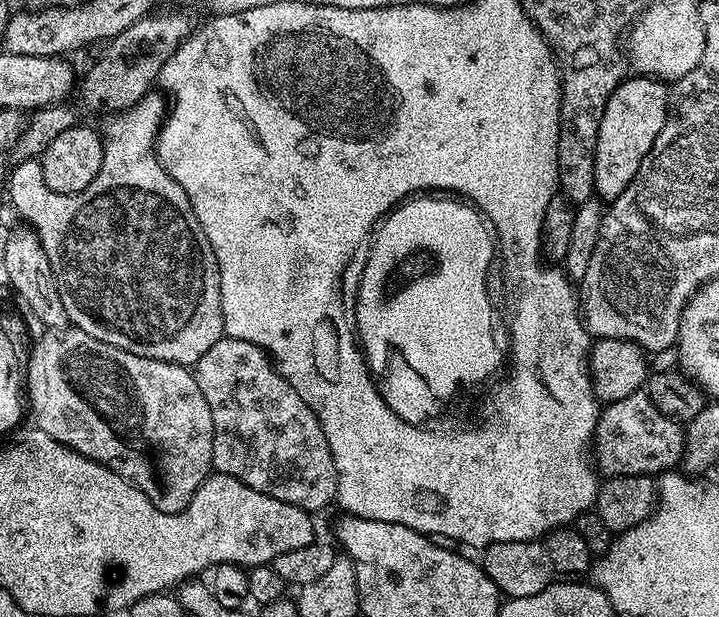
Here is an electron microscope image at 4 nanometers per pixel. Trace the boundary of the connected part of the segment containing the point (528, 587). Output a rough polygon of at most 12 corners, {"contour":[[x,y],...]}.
{"contour":[[572,530],[483,549],[484,573],[508,598],[538,594],[588,568]]}

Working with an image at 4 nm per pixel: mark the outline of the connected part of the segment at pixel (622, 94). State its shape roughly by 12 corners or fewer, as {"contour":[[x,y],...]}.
{"contour":[[633,75],[600,109],[594,192],[611,202],[670,115],[663,80]]}

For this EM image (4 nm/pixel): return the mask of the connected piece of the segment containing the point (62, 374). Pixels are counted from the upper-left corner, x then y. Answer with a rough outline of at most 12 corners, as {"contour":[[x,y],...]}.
{"contour":[[56,326],[35,427],[166,514],[212,468],[185,365]]}

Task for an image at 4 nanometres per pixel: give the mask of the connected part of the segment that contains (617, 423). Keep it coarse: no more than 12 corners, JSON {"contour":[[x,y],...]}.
{"contour":[[643,391],[595,417],[605,477],[681,463],[685,429]]}

